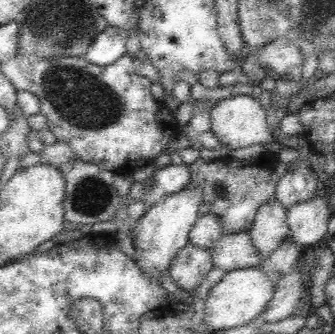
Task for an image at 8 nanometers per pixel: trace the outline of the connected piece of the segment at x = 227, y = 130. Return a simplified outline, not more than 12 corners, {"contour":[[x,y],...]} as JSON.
{"contour":[[259,98],[214,103],[209,131],[229,150],[273,141]]}

